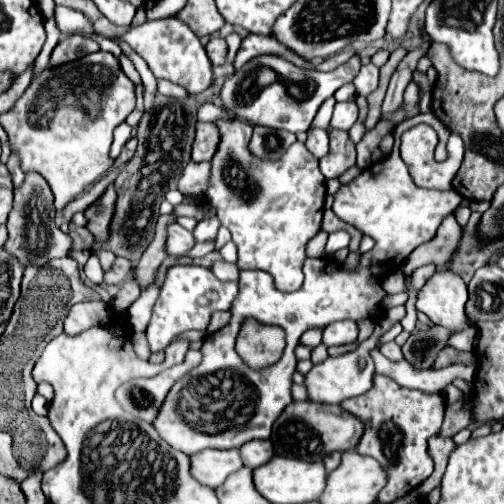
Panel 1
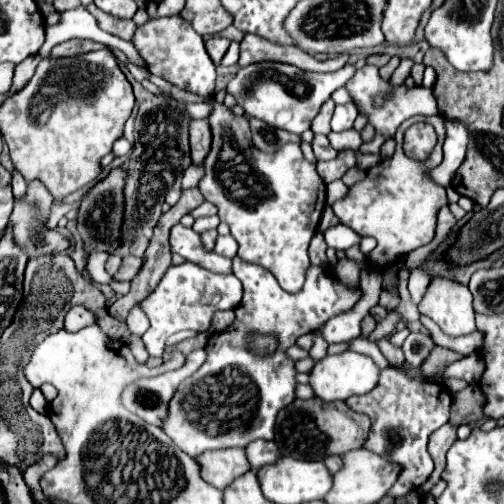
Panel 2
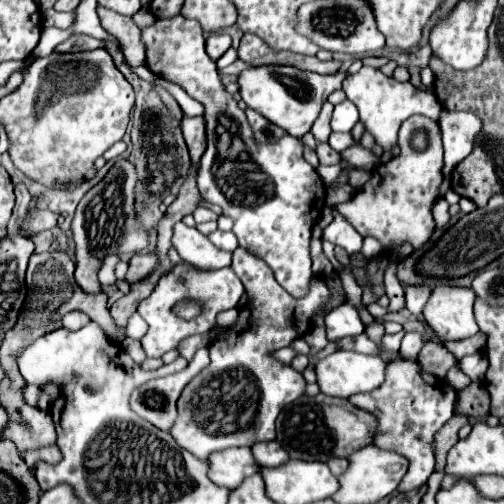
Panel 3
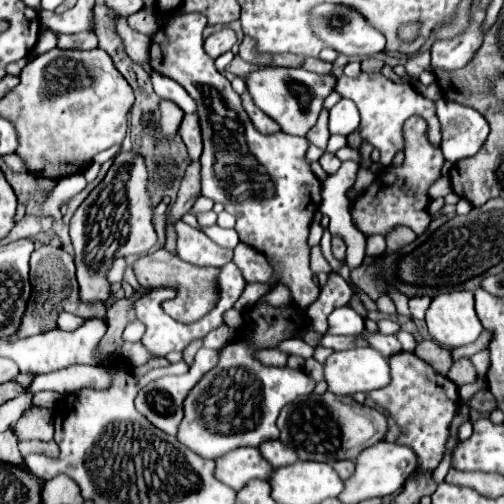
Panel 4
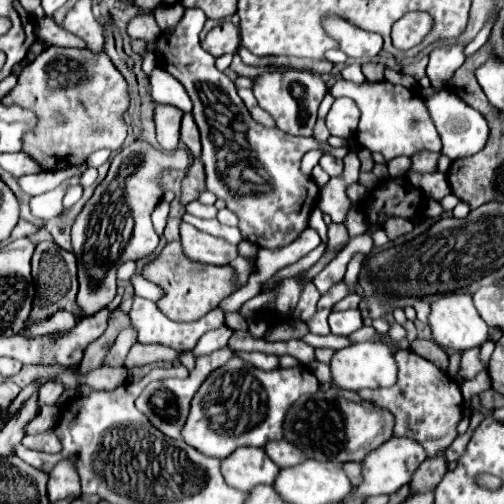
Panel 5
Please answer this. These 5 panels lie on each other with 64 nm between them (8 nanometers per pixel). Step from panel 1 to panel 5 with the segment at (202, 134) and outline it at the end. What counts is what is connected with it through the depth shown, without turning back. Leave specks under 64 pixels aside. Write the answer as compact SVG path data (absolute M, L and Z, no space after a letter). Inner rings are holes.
M184 114L182 118L182 130L180 130L180 140L188 146L192 156L200 156L200 134L196 128L196 122L192 120L192 114Z

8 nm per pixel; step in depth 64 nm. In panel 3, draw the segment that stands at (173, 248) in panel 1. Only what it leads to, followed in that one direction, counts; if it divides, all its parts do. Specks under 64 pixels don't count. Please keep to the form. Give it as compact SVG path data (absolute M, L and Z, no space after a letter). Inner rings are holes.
M178 222L174 228L172 244L178 250L182 262L192 264L200 270L218 270L230 266L232 252L224 252L216 248L208 236L198 232L196 228L188 228L184 222Z

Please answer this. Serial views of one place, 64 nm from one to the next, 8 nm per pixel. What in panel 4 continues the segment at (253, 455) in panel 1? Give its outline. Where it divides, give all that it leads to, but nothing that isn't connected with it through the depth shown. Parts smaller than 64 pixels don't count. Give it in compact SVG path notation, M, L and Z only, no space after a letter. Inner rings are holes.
M270 440L260 444L260 452L262 456L274 466L274 468L282 468L282 466L290 466L294 462L298 462L296 452L292 448L288 448L286 444L282 444L280 440Z

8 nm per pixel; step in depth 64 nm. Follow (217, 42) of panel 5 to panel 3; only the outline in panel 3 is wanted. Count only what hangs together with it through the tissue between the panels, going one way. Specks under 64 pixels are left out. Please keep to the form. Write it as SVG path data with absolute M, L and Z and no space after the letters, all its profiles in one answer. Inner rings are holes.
M214 32L206 40L206 52L212 60L218 60L230 46L232 46L232 38L230 34L224 34L224 32Z

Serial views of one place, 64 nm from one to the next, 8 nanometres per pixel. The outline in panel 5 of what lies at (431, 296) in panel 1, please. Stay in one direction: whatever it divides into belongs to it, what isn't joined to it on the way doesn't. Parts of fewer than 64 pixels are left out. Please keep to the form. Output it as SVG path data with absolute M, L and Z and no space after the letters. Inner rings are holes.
M458 291L452 294L442 294L434 304L432 312L428 316L428 324L432 328L432 338L436 344L440 344L446 350L464 352L476 346L482 346L488 340L488 326L476 312L472 298L468 294Z

